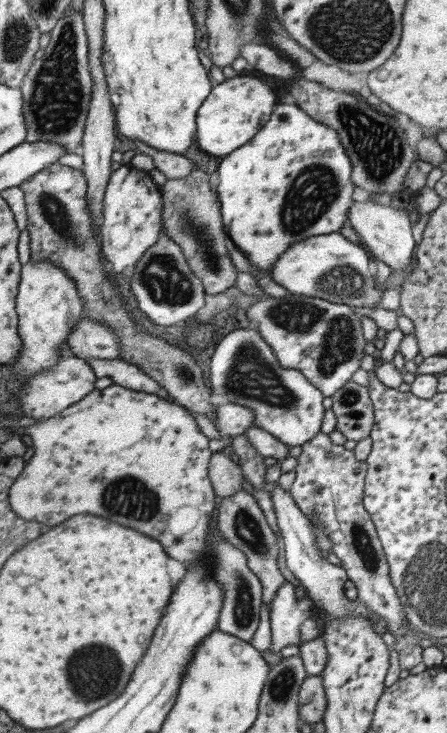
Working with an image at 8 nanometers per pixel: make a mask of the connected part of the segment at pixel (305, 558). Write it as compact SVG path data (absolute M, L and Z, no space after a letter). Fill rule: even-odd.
M275 482L270 490L270 500L276 516L277 528L283 540L285 566L306 589L306 596L319 608L325 610L327 614L333 615L334 619L356 616L362 616L366 619L373 618L373 614L369 614L370 610L365 608L363 604L360 604L357 600L350 601L343 595L343 583L347 579L345 571L337 565L332 565L326 559L320 558L314 543L315 537L313 537L310 521L297 508L294 500L290 497L290 493L281 489L281 486Z

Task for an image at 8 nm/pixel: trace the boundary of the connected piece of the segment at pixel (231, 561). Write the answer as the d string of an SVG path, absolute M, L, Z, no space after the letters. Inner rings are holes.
M217 531L209 548L214 558L214 578L216 583L222 586L222 605L219 609L216 628L221 632L240 638L242 641L248 642L257 628L259 620L259 605L262 603L262 586L260 580L249 570L247 561L242 552L228 543L227 539L223 539Z

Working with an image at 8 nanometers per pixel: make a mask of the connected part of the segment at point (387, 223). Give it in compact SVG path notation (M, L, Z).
M352 201L348 208L348 221L349 226L359 234L360 241L370 256L385 263L391 272L398 272L400 278L406 274L414 254L415 242L411 237L411 225L405 208L393 209L385 201Z

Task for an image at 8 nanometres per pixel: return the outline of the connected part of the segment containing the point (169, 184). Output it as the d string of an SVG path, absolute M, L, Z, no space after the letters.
M195 165L185 177L166 180L160 187L161 234L166 234L180 248L185 263L195 277L199 278L205 295L225 291L235 283L235 268L227 254L230 241L222 225L220 204L211 192L209 175Z

